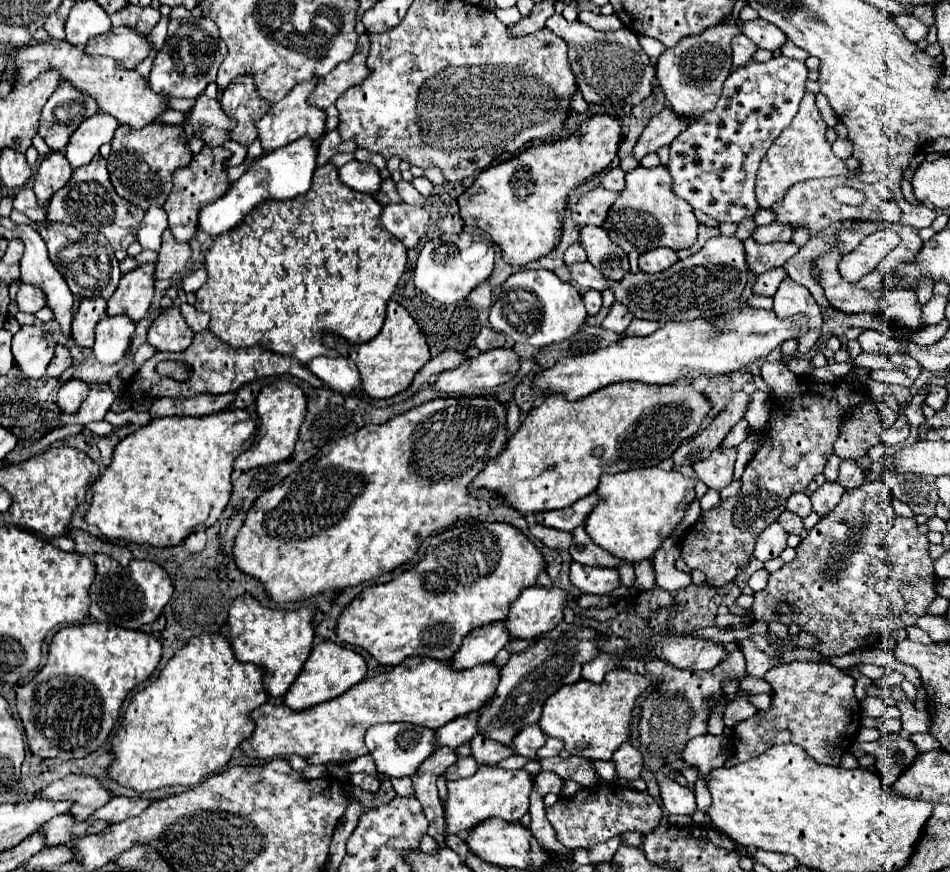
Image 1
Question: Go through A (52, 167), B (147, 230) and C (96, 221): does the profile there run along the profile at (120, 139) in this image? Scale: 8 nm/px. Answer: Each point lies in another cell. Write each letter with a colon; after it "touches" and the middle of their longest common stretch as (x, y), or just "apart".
A: apart
B: touches (154, 205)
C: touches (116, 190)

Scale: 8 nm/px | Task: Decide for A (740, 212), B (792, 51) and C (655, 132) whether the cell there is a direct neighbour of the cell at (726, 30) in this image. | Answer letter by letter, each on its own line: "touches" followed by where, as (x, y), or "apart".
A: touches (716, 102)
B: apart
C: touches (677, 115)

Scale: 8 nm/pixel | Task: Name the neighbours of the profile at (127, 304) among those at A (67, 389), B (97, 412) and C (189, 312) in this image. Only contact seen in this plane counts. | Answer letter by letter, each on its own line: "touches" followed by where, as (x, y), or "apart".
A: apart
B: apart
C: apart

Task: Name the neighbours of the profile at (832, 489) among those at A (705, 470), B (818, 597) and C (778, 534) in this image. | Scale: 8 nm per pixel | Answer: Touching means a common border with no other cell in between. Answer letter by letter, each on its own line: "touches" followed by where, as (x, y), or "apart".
A: apart
B: touches (836, 505)
C: apart

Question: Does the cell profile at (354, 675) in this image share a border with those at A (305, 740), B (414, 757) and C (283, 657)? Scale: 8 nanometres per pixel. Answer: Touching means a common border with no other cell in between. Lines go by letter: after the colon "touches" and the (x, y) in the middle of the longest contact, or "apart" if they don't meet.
A: touches (322, 702)
B: apart
C: touches (300, 671)

